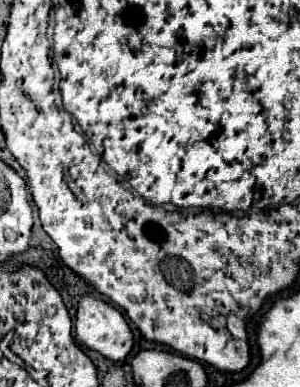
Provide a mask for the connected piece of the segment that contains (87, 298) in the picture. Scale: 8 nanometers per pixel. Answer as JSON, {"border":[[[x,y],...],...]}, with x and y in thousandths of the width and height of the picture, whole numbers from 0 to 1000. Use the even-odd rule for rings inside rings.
{"border":[[[267,762],[260,767],[260,804],[253,804],[253,876],[267,886],[280,886],[287,897],[340,912],[353,928],[367,933],[407,933],[440,891],[447,891],[447,871],[440,855],[413,824],[413,814],[367,783],[313,767],[313,762]]]}

